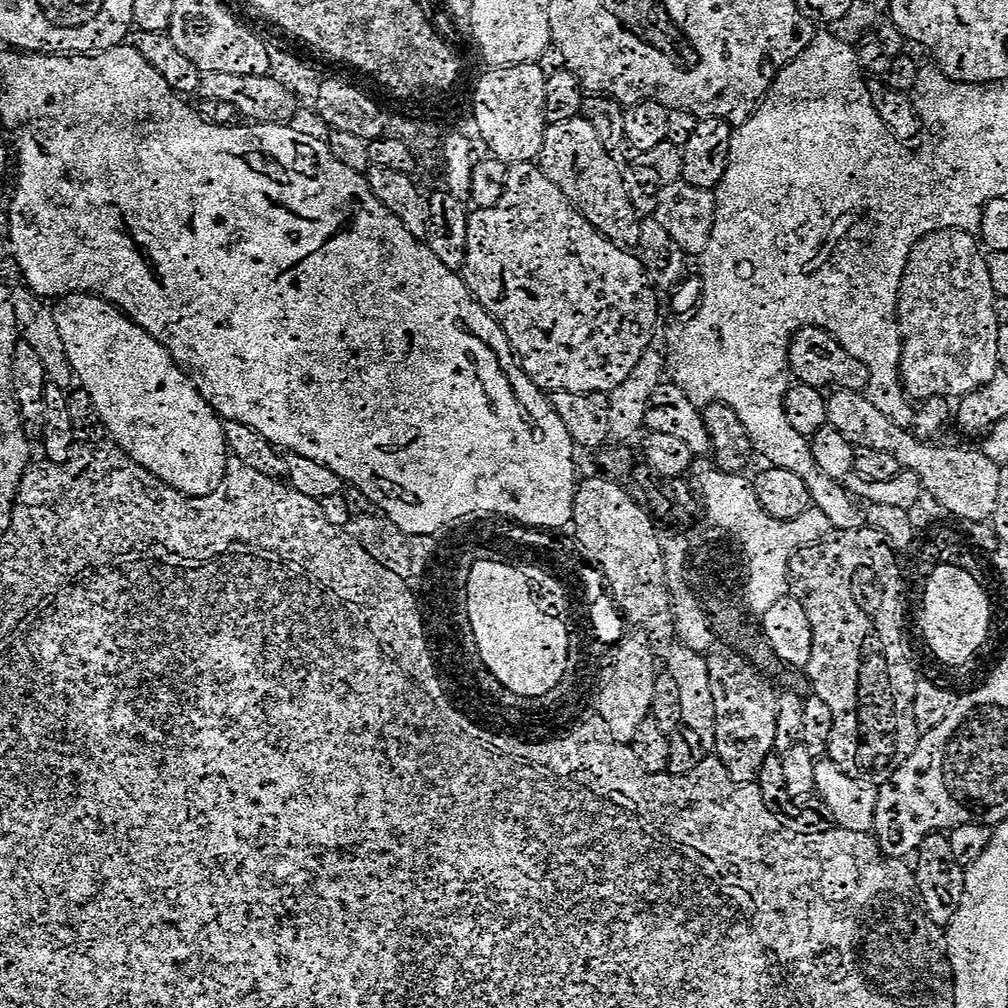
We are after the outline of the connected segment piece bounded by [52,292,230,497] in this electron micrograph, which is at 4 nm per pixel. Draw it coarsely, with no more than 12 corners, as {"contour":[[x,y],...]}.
{"contour":[[101,296],[52,314],[107,435],[185,496],[230,463],[224,421]]}

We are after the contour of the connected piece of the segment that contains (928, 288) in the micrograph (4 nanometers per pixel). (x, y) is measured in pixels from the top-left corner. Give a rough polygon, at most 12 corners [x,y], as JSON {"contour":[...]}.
{"contour":[[931,232],[904,272],[913,401],[1001,371],[998,297],[973,233]]}

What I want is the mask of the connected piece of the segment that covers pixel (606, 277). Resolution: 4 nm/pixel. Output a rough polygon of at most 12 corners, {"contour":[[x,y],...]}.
{"contour":[[535,163],[463,283],[541,393],[611,394],[657,289]]}

